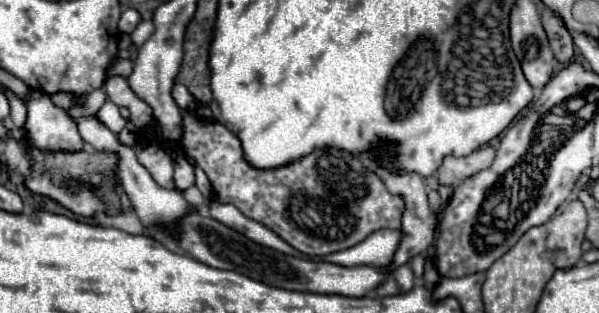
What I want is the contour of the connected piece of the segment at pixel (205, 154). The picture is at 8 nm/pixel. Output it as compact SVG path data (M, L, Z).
M182 112L182 114L184 114L184 136L180 144L184 152L192 156L196 164L208 174L212 182L214 198L224 204L234 204L244 216L274 230L282 240L286 240L298 252L308 256L326 256L362 242L374 230L400 228L402 212L404 212L402 196L390 194L384 182L372 172L372 168L368 168L368 164L358 154L334 146L326 146L326 148L316 148L310 154L286 166L260 170L248 164L242 152L240 138L234 132L230 132L224 124L216 120L202 122L190 112Z

